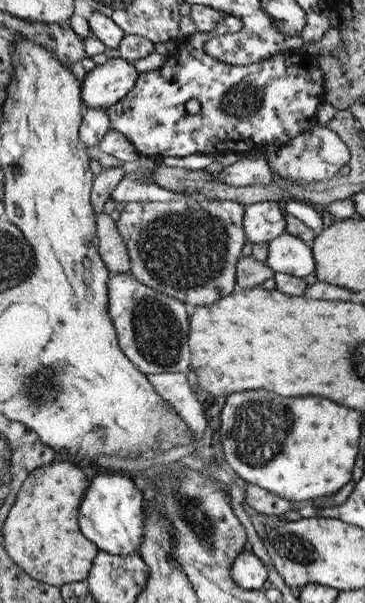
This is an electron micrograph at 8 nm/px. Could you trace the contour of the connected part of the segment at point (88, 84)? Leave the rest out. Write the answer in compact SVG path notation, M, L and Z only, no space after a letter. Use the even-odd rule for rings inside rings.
M121 57L107 59L85 73L80 83L80 99L84 107L105 108L129 94L138 79L132 63Z

